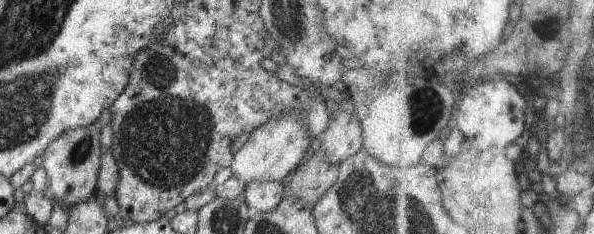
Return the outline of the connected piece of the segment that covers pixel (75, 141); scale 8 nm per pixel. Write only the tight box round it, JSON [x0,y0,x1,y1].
[42,124,102,206]

